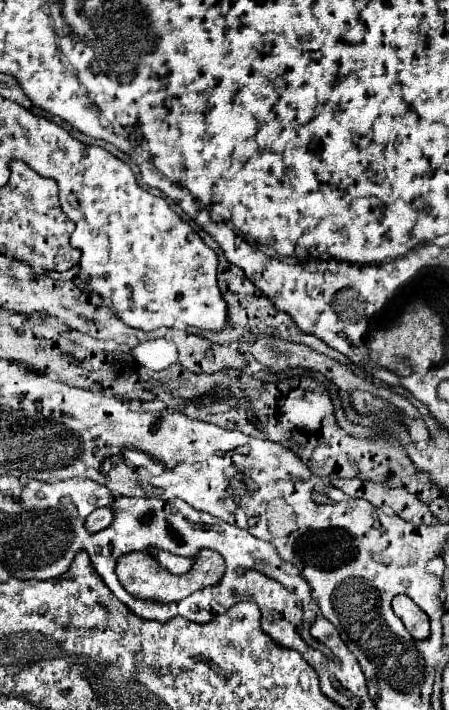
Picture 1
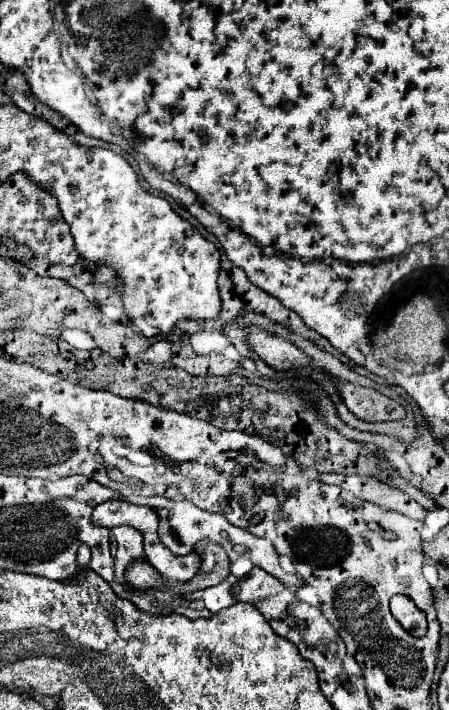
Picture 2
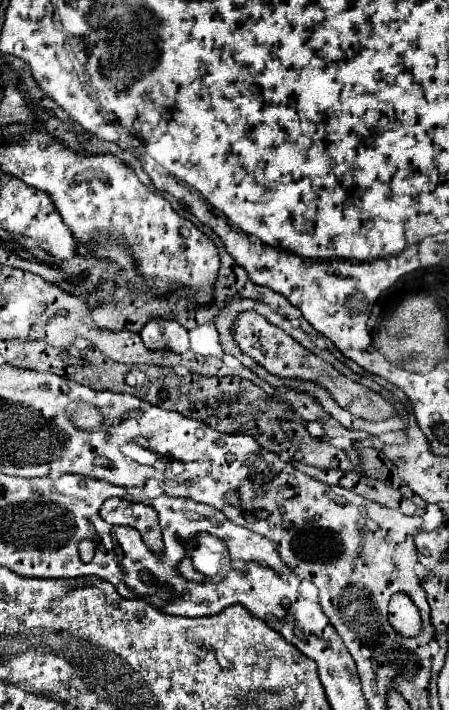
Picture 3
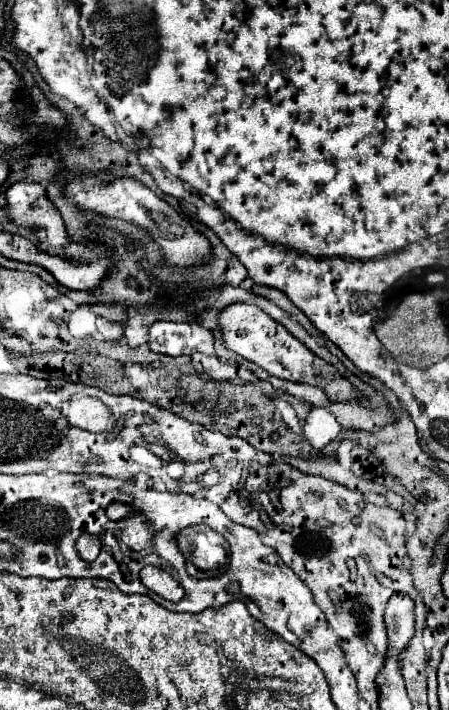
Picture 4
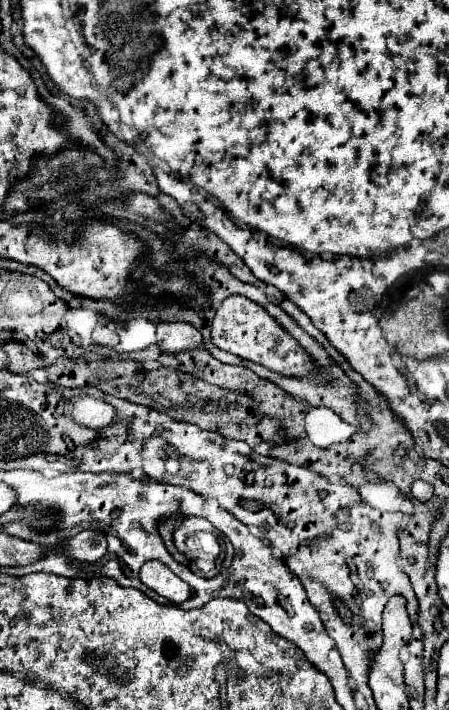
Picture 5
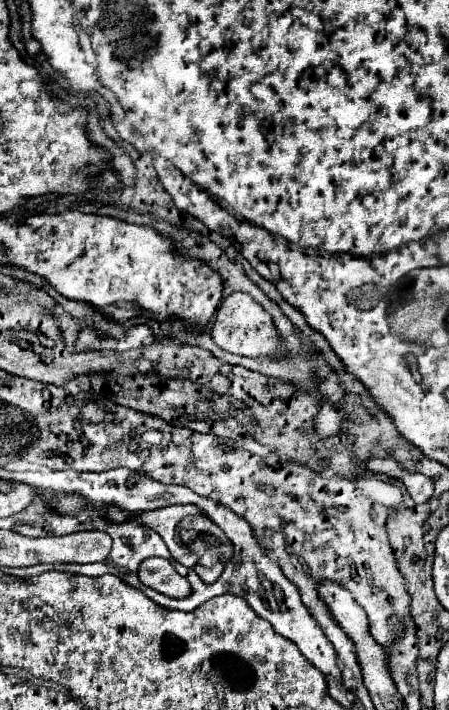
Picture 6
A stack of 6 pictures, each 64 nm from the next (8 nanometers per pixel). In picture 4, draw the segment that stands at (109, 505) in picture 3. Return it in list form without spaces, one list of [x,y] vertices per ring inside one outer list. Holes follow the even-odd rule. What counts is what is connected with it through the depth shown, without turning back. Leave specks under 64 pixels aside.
[[[114,502],[110,508],[106,508],[106,516],[110,520],[114,520],[114,522],[120,522],[122,518],[130,518],[130,506]]]

